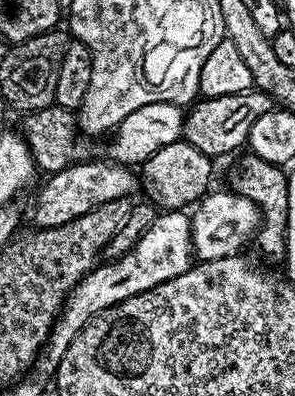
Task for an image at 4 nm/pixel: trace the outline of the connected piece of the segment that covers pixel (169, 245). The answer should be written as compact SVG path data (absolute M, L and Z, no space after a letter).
M164 210L156 214L153 225L149 225L146 233L133 245L129 253L114 261L100 262L90 271L67 296L63 310L45 344L45 358L42 360L47 373L54 372L59 366L61 357L65 357L65 349L77 337L77 333L94 315L141 293L145 289L153 289L193 266L193 250L191 244L191 218L186 210Z

